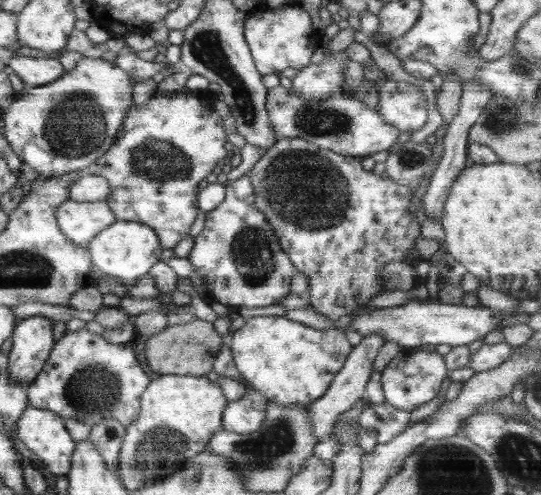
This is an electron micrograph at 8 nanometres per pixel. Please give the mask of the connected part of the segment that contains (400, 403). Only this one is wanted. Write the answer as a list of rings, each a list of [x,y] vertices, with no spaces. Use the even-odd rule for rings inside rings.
[[[418,349],[402,354],[396,361],[390,360],[381,372],[380,382],[384,389],[385,402],[400,411],[410,412],[426,402],[431,402],[440,394],[440,387],[450,374],[442,355],[437,352],[426,352]]]

